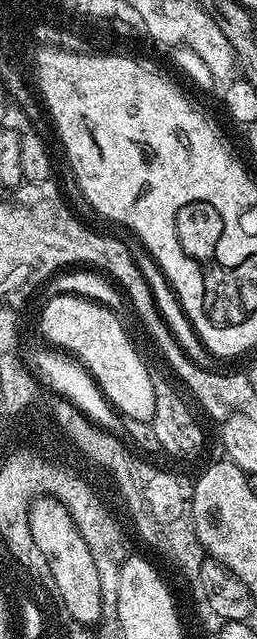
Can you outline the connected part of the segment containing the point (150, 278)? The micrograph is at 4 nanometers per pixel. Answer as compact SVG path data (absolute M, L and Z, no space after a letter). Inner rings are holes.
M130 223L122 226L121 230L120 238L123 243L126 243L132 259L139 267L140 273L143 274L144 281L150 286L158 312L162 314L162 319L170 327L174 339L182 346L187 357L194 360L203 369L214 369L219 366L217 363L230 363L237 360L239 356L234 351L214 351L214 347L210 347L210 343L206 343L206 335L202 335L202 331L198 331L198 323L194 323L194 315L190 315L190 311L186 311L186 303L182 303L182 291L178 291L178 283L174 283L174 279L170 279L170 271L166 271L166 267L162 267L162 259L158 259L158 255L154 255L154 247L150 247L150 243L146 243L146 239L142 239L142 235L138 235L136 228L130 227Z

